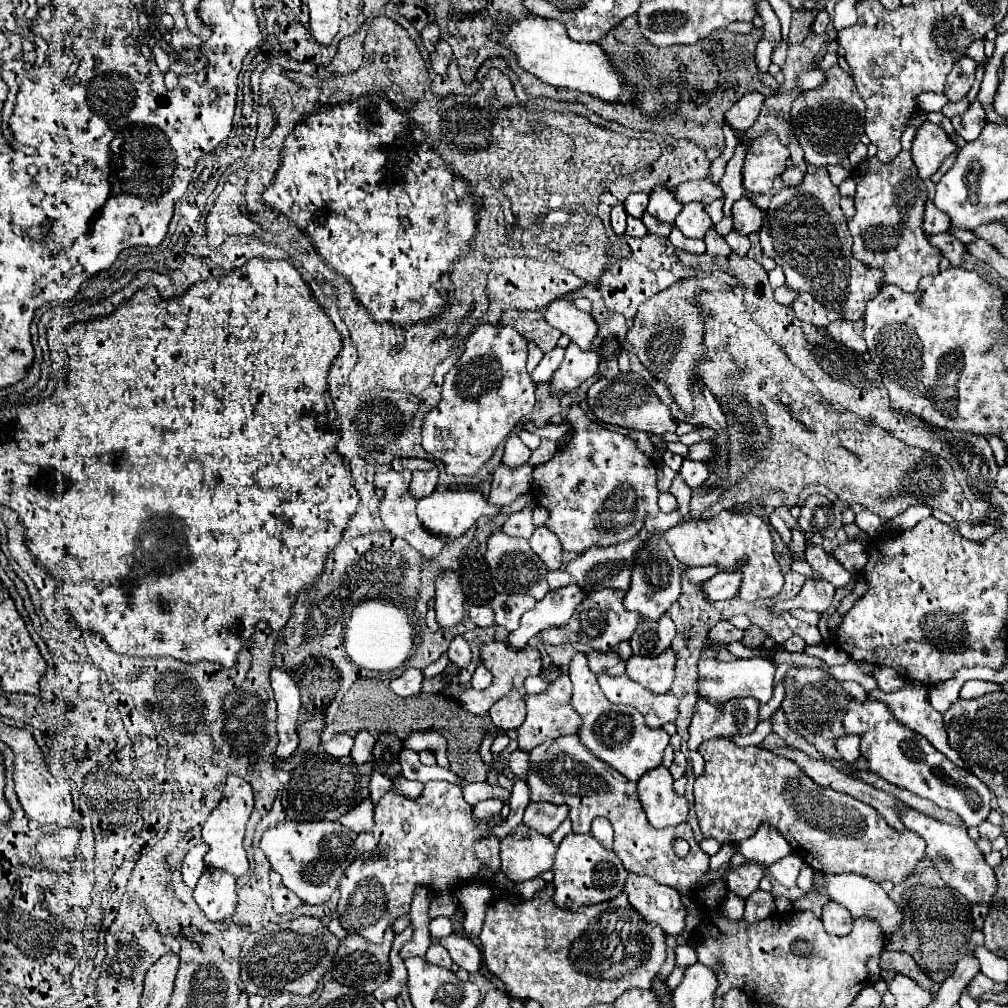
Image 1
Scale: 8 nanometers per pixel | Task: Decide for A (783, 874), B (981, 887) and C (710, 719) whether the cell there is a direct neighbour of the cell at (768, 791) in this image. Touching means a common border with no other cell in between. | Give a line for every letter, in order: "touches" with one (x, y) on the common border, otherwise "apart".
A: touches (798, 856)
B: touches (919, 836)
C: touches (713, 738)

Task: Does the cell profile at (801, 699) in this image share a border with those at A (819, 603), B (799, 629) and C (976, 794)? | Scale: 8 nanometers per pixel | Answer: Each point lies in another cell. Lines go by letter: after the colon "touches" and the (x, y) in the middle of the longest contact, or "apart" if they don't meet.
A: apart
B: apart
C: touches (842, 717)

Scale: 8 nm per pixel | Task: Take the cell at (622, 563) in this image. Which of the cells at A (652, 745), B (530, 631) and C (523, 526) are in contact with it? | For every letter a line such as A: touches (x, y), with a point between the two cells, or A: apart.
A: apart
B: touches (578, 586)
C: apart

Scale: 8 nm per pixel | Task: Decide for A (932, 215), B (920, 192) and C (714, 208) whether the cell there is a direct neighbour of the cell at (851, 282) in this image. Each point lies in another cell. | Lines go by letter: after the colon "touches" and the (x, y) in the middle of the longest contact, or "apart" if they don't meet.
A: apart
B: touches (859, 259)
C: apart

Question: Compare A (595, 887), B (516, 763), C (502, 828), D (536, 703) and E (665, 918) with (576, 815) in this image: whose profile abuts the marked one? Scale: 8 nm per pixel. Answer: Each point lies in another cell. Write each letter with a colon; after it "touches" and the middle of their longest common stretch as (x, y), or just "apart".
A: touches (620, 859)
B: touches (529, 765)
C: touches (528, 789)
D: touches (551, 739)
E: touches (655, 880)

